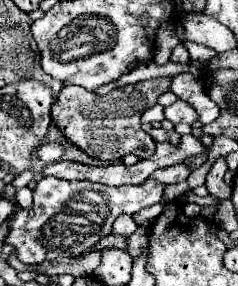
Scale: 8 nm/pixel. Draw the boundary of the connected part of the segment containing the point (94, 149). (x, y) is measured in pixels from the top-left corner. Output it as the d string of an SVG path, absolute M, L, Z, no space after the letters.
M158 77L140 81L134 85L124 85L108 95L88 93L76 85L68 85L60 91L56 103L52 105L54 123L64 131L64 135L78 145L82 151L96 159L120 161L120 157L134 153L140 159L148 159L154 155L154 139L142 131L140 115L152 107L160 93L168 91L172 85L172 77Z

